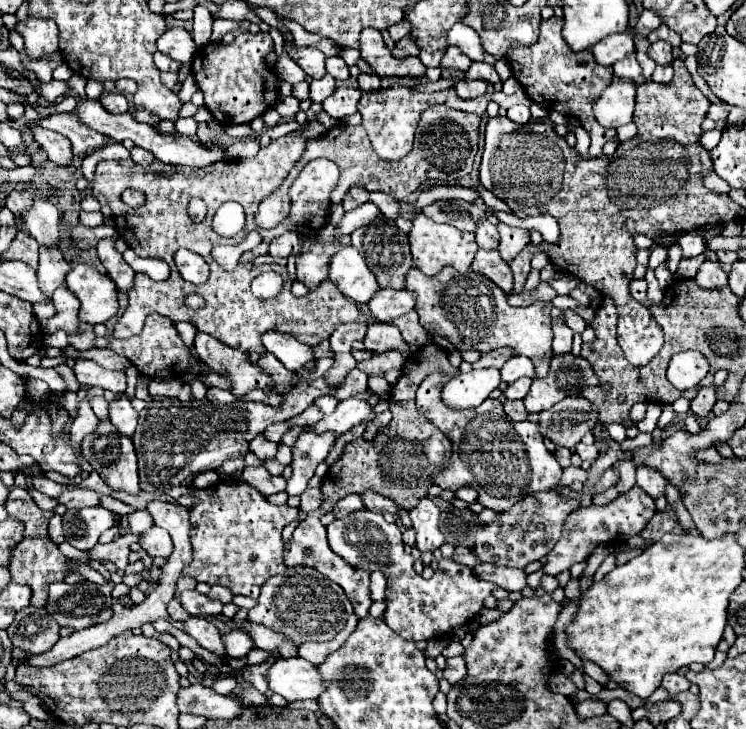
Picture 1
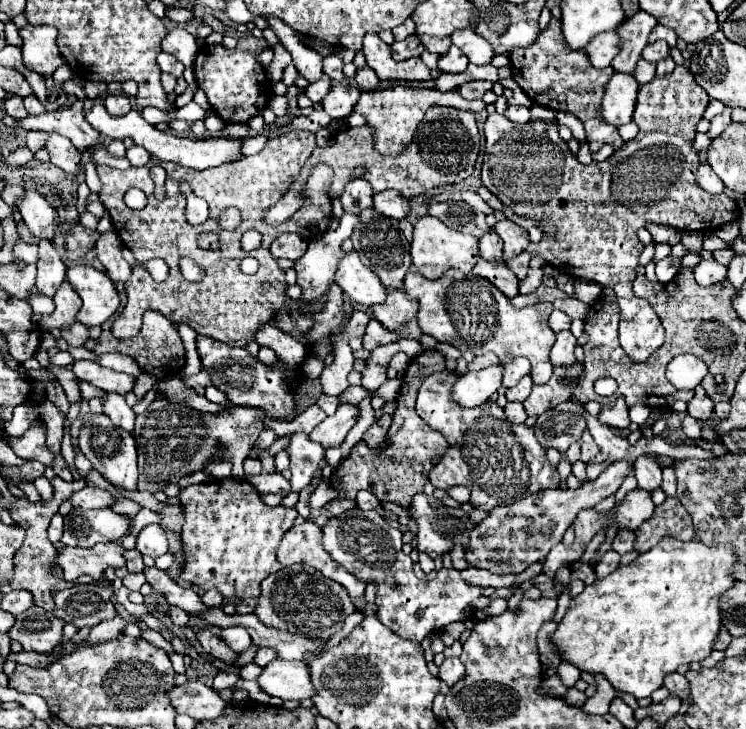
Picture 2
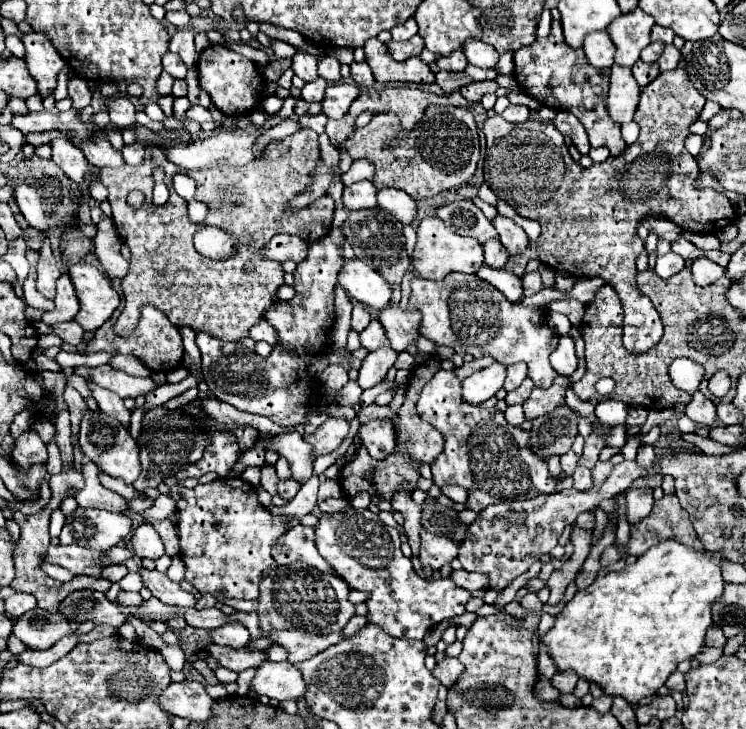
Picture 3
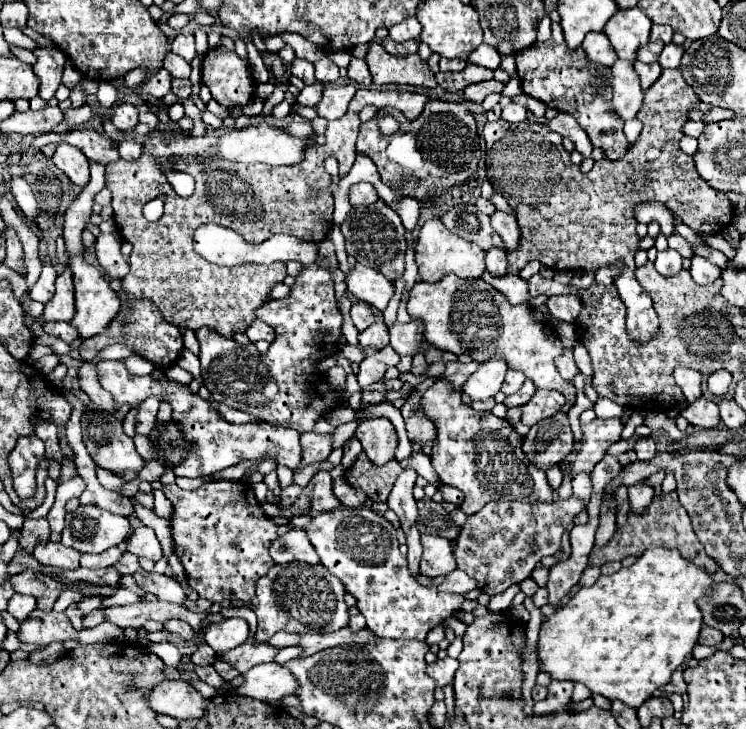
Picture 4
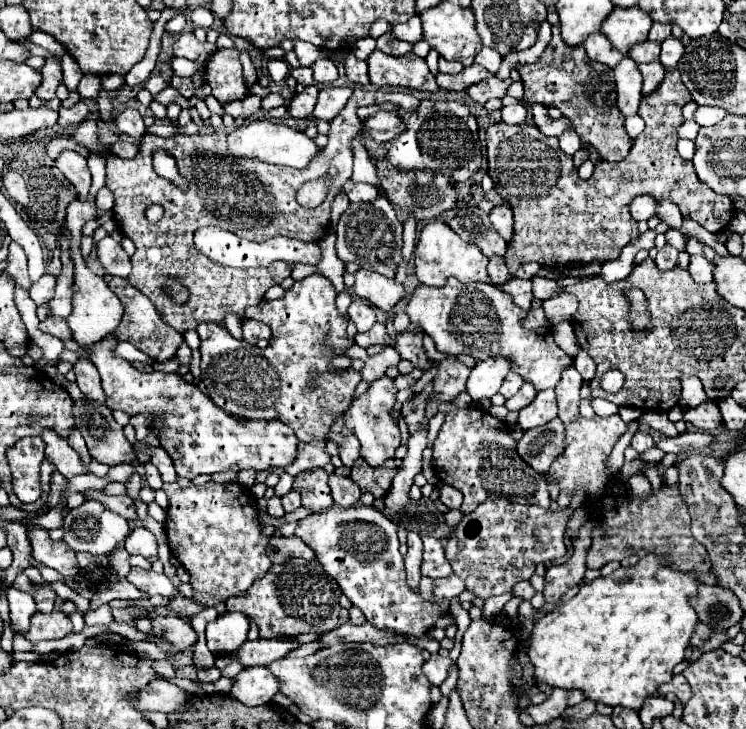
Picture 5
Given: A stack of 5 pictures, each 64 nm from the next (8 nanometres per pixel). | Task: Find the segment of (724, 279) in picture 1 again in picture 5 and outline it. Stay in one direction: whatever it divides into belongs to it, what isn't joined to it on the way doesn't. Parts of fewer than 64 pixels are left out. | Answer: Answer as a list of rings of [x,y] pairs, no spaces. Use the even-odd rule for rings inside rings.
[[[690,256],[688,272],[698,284],[712,282],[712,262],[704,260],[704,256]]]

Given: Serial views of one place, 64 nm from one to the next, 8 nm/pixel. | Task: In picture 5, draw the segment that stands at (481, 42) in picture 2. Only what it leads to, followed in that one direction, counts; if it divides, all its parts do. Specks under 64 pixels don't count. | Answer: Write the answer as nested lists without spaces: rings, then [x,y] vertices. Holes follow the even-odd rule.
[[[482,48],[482,50],[476,54],[474,62],[480,64],[480,66],[484,66],[488,72],[496,74],[496,72],[498,72],[498,66],[500,66],[500,62],[502,62],[502,56],[500,56],[494,48]]]

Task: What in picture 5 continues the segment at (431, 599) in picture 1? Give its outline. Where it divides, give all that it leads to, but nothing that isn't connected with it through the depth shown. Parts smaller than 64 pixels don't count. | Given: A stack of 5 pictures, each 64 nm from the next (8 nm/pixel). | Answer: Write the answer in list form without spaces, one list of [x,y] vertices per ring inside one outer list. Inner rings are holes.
[[[332,506],[328,510],[314,512],[300,520],[296,536],[300,536],[314,550],[324,570],[378,630],[420,638],[434,628],[440,616],[450,612],[452,600],[436,598],[434,594],[430,600],[424,600],[420,590],[408,588],[404,558],[398,552],[400,544],[396,524],[372,506]]]

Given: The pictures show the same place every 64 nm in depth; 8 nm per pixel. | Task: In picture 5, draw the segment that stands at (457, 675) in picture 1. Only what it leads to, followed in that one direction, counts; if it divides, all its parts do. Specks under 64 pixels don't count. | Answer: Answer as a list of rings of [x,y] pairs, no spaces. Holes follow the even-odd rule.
[[[432,654],[432,658],[424,662],[422,670],[434,686],[440,686],[448,678],[448,672],[450,672],[452,664],[454,664],[452,658],[442,658],[440,654]]]

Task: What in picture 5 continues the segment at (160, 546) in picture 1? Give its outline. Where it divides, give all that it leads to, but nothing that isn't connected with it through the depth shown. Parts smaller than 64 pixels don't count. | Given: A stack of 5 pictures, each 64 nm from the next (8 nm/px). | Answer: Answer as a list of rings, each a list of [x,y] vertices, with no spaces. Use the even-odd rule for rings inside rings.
[[[144,526],[134,528],[128,534],[128,538],[126,538],[126,550],[130,554],[142,554],[150,562],[158,560],[158,542],[156,542],[156,536],[148,528],[144,528]]]

